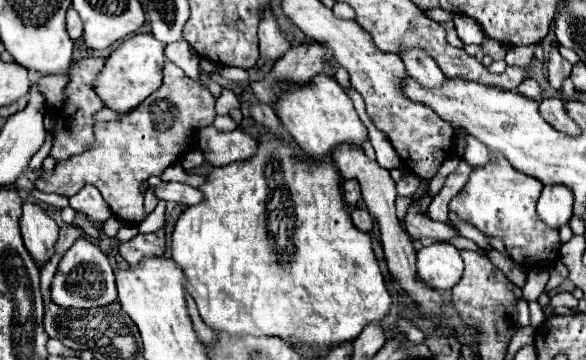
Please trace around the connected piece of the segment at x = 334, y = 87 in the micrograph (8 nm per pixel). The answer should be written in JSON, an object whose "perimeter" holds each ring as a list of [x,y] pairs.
{"perimeter":[[[318,73],[312,77],[304,89],[296,89],[296,93],[288,93],[288,101],[280,105],[276,111],[288,135],[296,141],[296,145],[314,161],[324,161],[332,155],[332,151],[340,145],[354,145],[364,147],[368,141],[368,129],[360,121],[352,99],[344,93],[336,79]]]}

